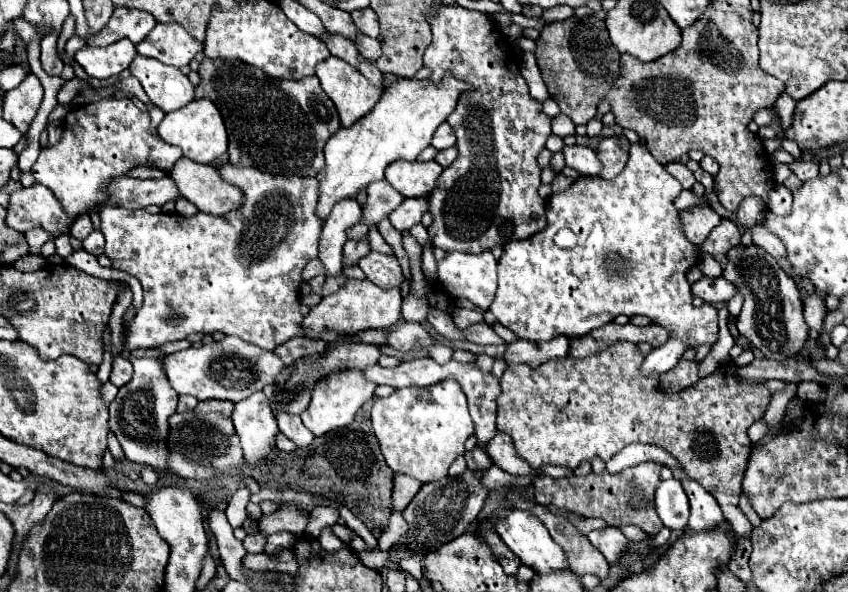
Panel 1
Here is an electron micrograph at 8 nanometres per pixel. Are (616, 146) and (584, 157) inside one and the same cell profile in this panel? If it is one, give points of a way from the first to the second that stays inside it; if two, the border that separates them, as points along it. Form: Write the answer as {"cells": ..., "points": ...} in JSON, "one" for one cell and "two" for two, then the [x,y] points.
{"cells":"two","points":[[594,148],[595,153],[599,158],[599,161],[602,163],[601,172],[598,175],[595,175],[594,177]]}

